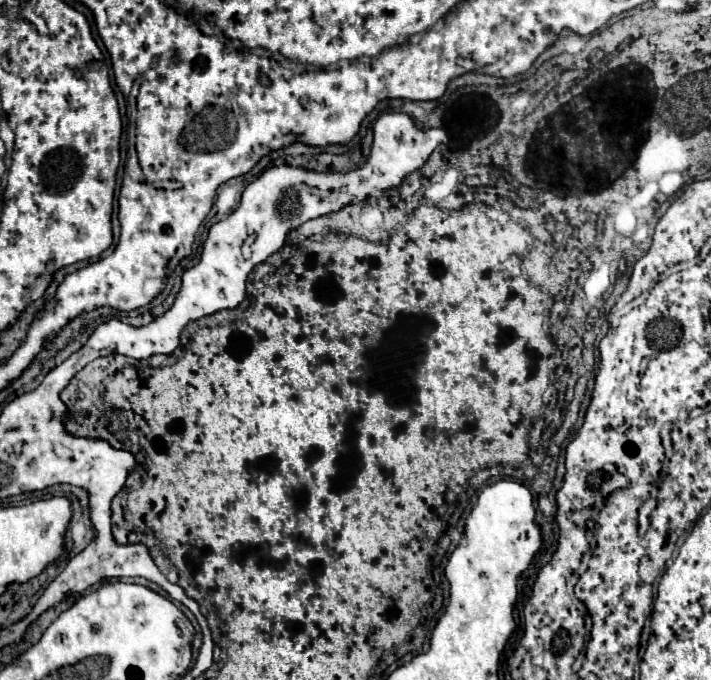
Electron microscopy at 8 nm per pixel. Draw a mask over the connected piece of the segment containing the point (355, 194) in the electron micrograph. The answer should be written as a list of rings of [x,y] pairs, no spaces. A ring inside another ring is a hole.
[[[386,112],[382,114],[376,124],[374,124],[374,142],[372,142],[372,150],[370,150],[370,158],[364,166],[360,168],[354,168],[354,170],[348,170],[348,172],[336,172],[336,170],[330,170],[330,172],[316,172],[316,170],[306,170],[306,168],[296,168],[296,166],[274,166],[274,168],[268,168],[262,176],[258,176],[252,184],[246,186],[244,190],[244,196],[240,200],[240,206],[222,222],[216,222],[210,232],[208,232],[208,238],[204,242],[204,250],[202,250],[202,258],[200,262],[192,268],[192,270],[186,270],[184,276],[182,276],[182,288],[174,300],[174,304],[158,318],[154,318],[150,324],[144,324],[144,326],[130,326],[126,322],[120,322],[116,318],[100,324],[86,340],[86,344],[76,350],[74,354],[70,354],[62,364],[58,364],[56,368],[78,368],[78,366],[86,366],[88,362],[100,358],[100,356],[108,356],[108,354],[124,354],[124,356],[130,356],[130,358],[136,358],[136,360],[144,360],[144,358],[150,358],[154,354],[172,354],[176,350],[176,346],[180,344],[180,332],[184,330],[184,326],[188,322],[194,322],[198,318],[204,318],[204,316],[210,316],[218,310],[224,310],[224,308],[236,308],[244,296],[246,296],[246,278],[248,274],[252,272],[252,268],[256,264],[262,264],[266,262],[268,256],[272,256],[274,252],[278,252],[288,236],[288,232],[300,224],[304,224],[306,220],[312,220],[312,218],[320,218],[324,214],[330,214],[330,212],[336,212],[340,210],[342,206],[350,204],[350,202],[362,202],[386,188],[394,188],[394,186],[400,186],[400,182],[404,180],[406,174],[418,170],[426,160],[428,156],[432,154],[432,150],[440,144],[440,142],[446,142],[448,136],[442,128],[420,128],[416,126],[414,118],[408,116],[408,114],[402,114],[402,112]],[[250,236],[254,236],[252,244],[250,244],[250,256],[246,258],[242,254],[242,244],[246,240],[250,240]]]

